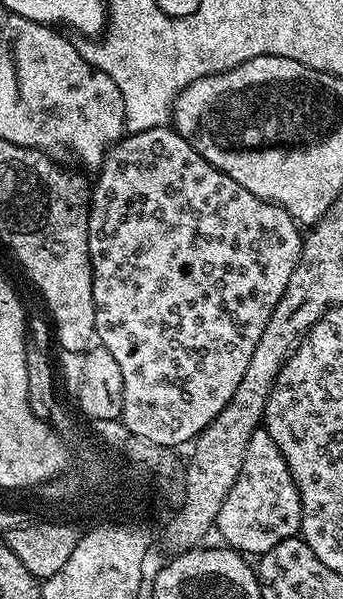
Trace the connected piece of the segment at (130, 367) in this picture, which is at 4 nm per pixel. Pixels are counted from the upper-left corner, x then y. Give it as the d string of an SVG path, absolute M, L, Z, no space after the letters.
M171 127L127 133L107 152L94 177L90 186L89 259L95 304L95 336L98 344L117 359L121 366L121 379L125 379L123 428L128 434L141 436L150 442L170 447L186 446L194 442L203 428L227 406L229 399L233 399L233 391L237 391L237 383L245 379L245 367L249 367L249 359L253 359L253 351L265 331L265 323L269 323L269 315L273 315L273 307L277 307L281 295L285 295L289 275L293 275L293 267L297 267L303 246L300 226L281 206L257 199L253 191L245 191L241 183L217 171L217 167L208 163Z

